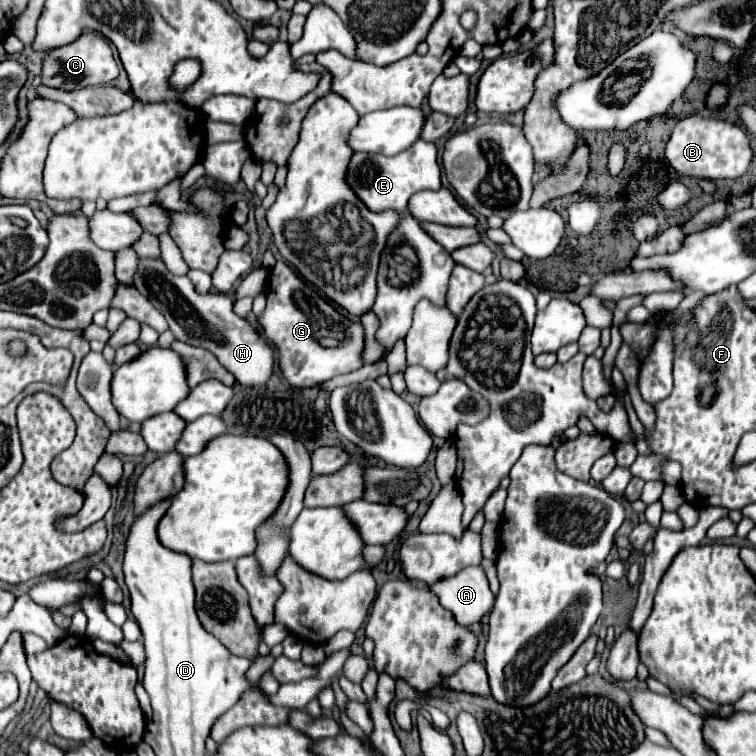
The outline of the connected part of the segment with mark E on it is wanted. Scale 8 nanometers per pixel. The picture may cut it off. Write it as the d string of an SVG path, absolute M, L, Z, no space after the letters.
M416 141L416 145L412 145L412 149L406 149L404 153L386 157L386 155L378 155L378 153L354 153L352 161L348 163L348 185L352 185L352 191L356 193L356 197L360 197L360 201L364 201L364 205L368 205L368 209L372 209L374 213L392 209L398 211L400 215L406 211L408 199L418 193L418 191L426 191L426 189L440 189L440 167L436 161L436 147L434 143L428 141Z

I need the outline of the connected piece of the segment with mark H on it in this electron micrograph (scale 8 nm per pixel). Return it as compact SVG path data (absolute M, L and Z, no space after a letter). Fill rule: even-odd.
M138 257L134 287L166 317L168 327L178 341L204 347L214 353L240 385L252 387L270 379L272 367L276 363L274 349L264 337L260 337L256 327L232 311L232 299L228 295L216 291L198 295L188 277L174 275L166 269L162 257Z

